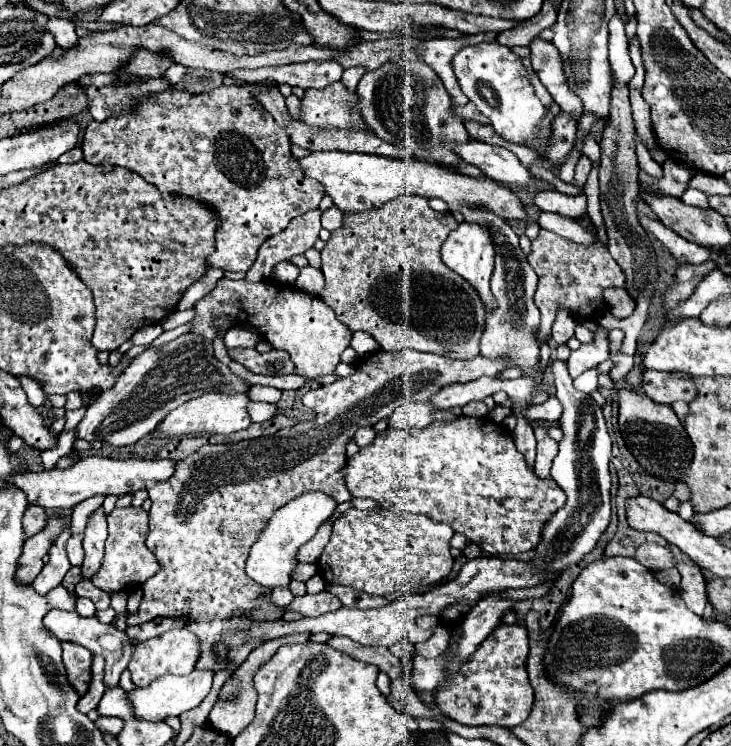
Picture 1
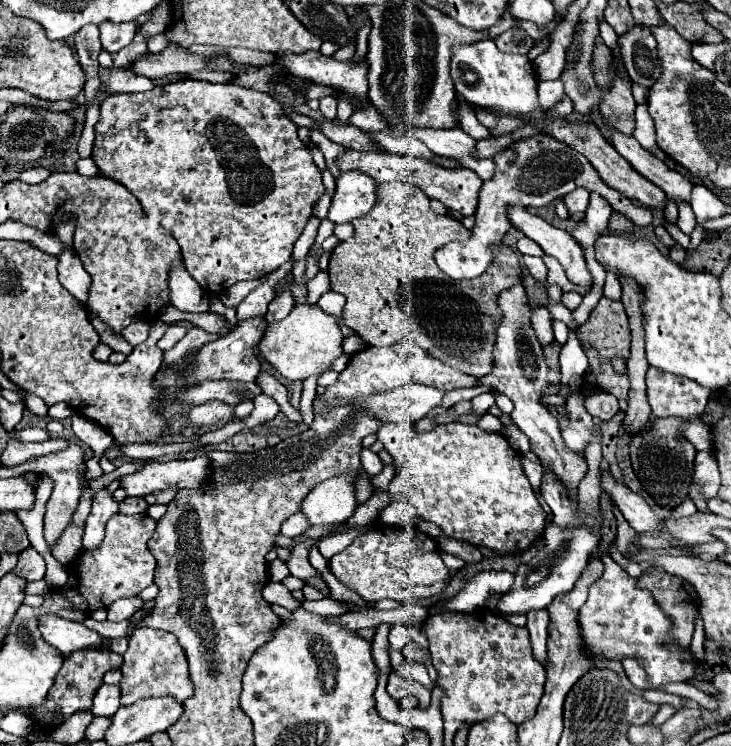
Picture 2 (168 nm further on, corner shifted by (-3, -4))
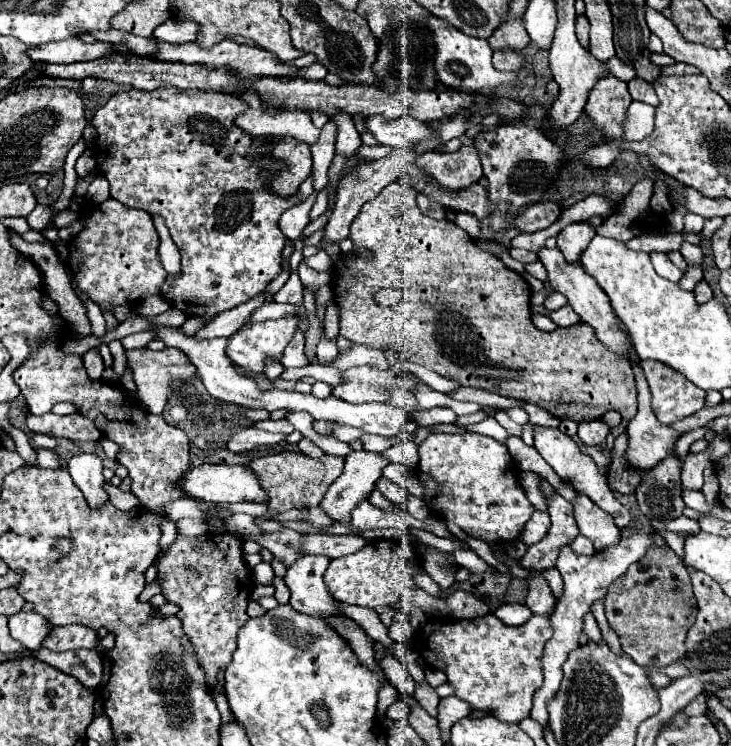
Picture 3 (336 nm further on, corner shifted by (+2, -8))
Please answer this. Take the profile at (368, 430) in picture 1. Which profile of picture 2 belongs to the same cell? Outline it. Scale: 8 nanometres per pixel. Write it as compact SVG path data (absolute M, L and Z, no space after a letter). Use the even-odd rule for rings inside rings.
M363 448L363 450L361 450L361 466L363 466L363 470L365 470L369 476L377 476L377 474L383 470L381 458L379 458L375 452L371 452L369 448Z

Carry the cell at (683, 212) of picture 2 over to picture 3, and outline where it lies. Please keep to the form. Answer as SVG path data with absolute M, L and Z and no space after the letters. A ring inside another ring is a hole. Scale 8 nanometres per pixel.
M684 242L682 248L680 248L680 252L682 252L682 256L684 256L684 260L688 264L702 264L702 250L700 250L700 246Z

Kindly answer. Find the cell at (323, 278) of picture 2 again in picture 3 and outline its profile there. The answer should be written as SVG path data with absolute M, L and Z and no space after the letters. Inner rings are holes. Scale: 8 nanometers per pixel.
M298 316L298 328L290 340L290 344L286 346L286 352L282 354L282 364L284 368L294 368L294 366L306 366L306 356L304 356L304 332L300 328L300 322L302 322L302 316Z

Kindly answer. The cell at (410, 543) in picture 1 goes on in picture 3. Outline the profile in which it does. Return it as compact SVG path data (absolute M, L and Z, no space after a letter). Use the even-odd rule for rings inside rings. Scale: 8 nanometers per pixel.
M412 540L368 542L362 550L350 554L350 556L334 558L330 562L328 570L324 572L324 582L326 582L332 598L380 612L382 608L396 604L406 592L416 590L414 576L418 572L422 572L418 558L420 558L418 544L414 544Z

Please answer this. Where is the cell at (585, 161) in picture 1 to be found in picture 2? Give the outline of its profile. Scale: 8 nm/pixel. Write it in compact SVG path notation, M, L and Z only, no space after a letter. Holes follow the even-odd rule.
M577 188L575 192L567 194L564 197L564 202L566 204L569 214L576 212L585 212L589 204L590 193L583 188Z

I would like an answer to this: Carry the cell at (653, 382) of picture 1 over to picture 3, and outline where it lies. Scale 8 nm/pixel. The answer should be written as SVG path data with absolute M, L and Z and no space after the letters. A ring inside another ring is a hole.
M646 360L642 362L642 368L652 392L652 410L662 424L678 422L704 406L706 392L670 366Z

